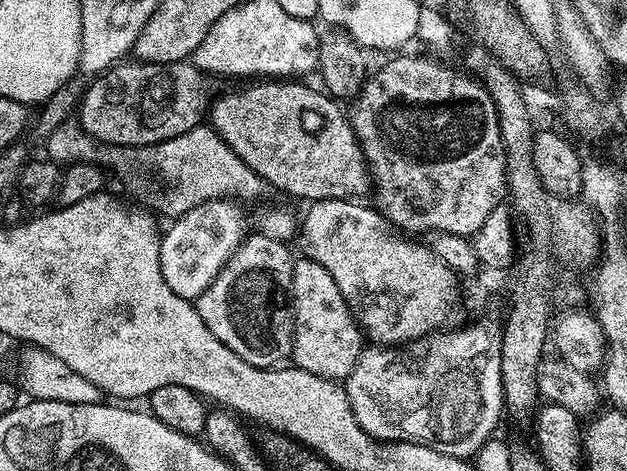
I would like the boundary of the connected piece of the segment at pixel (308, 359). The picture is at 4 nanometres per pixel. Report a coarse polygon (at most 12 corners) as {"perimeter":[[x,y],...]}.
{"perimeter":[[293,263],[292,365],[348,378],[363,331],[327,268]]}

